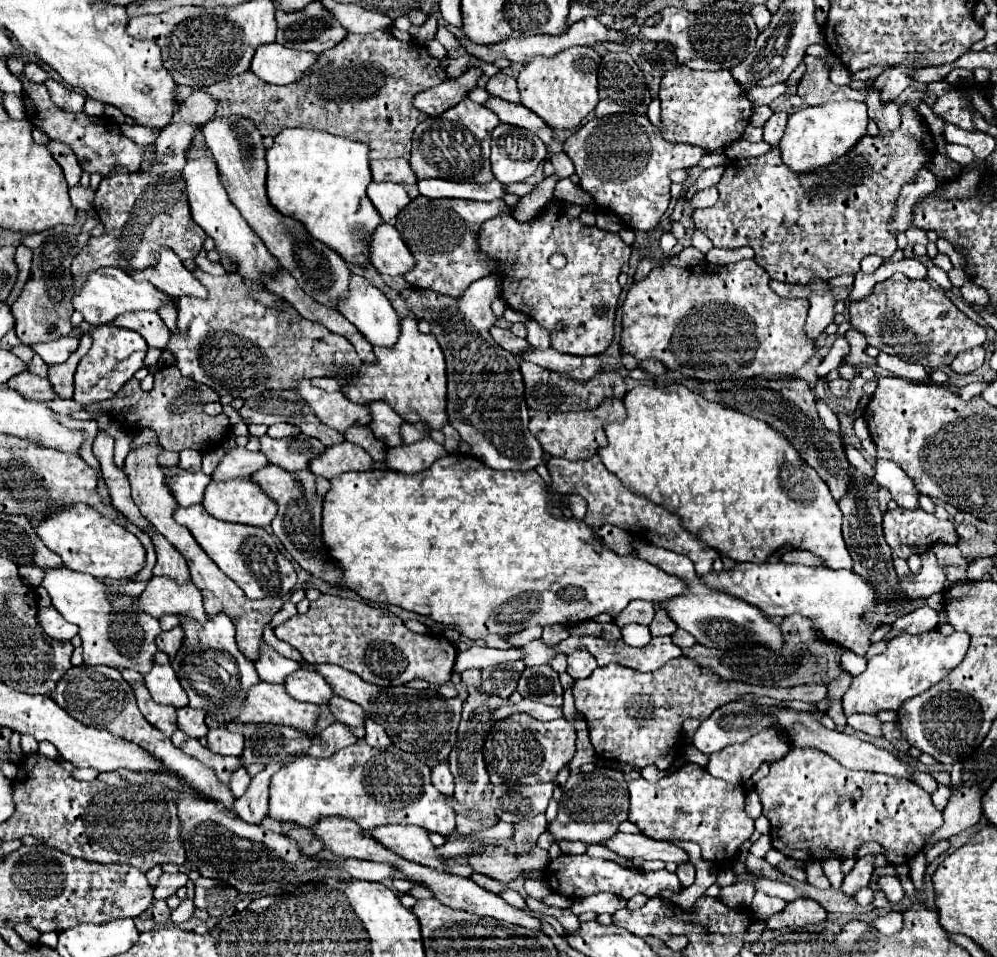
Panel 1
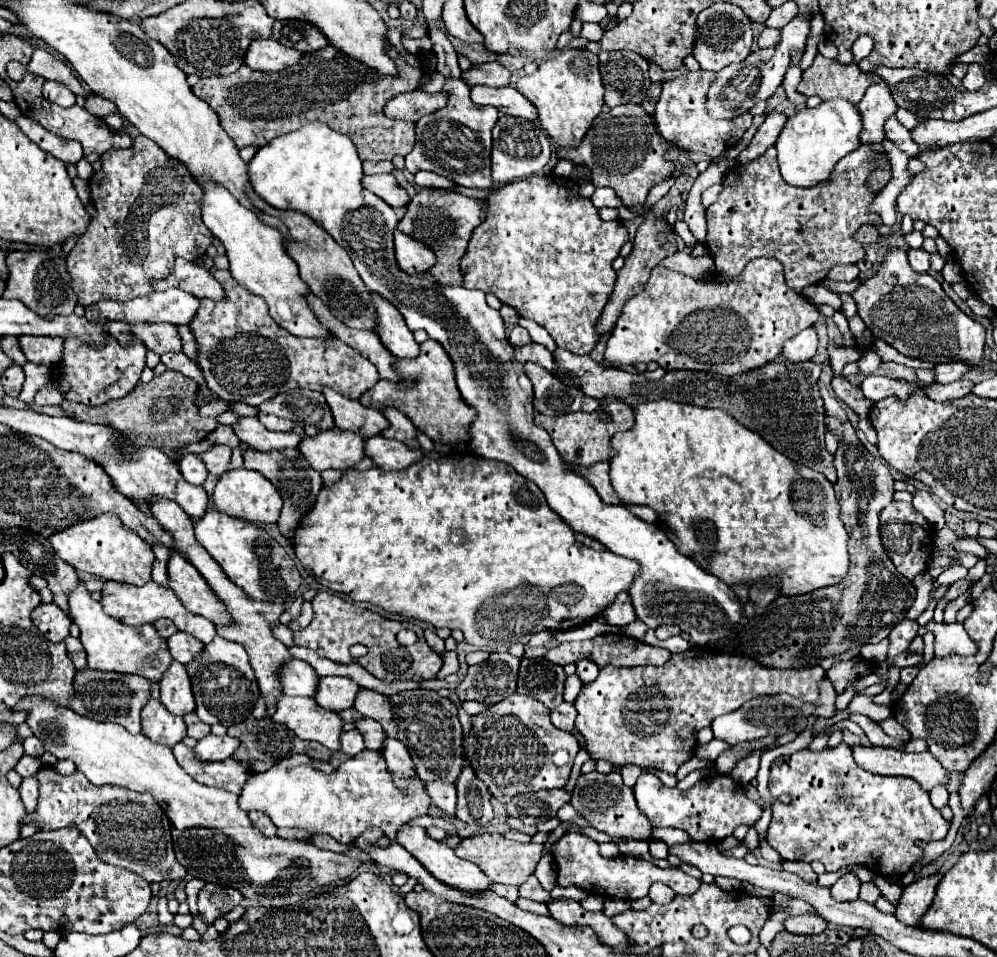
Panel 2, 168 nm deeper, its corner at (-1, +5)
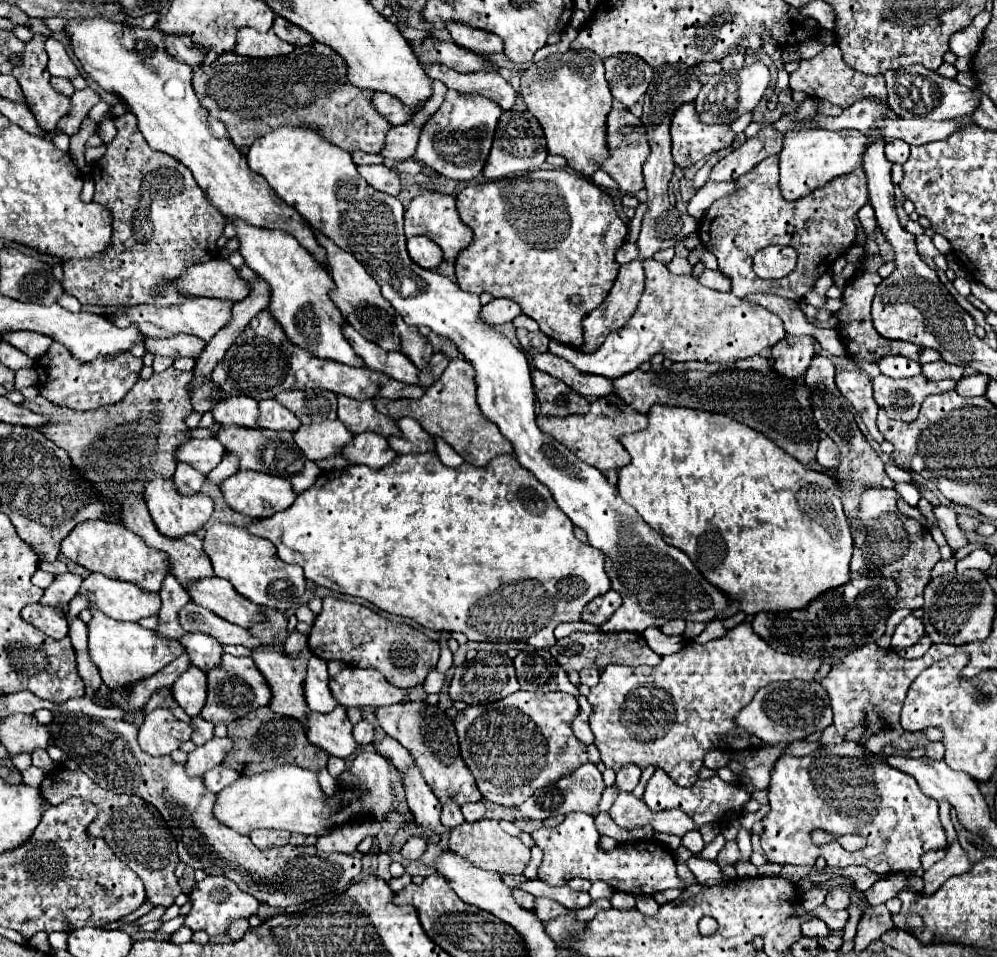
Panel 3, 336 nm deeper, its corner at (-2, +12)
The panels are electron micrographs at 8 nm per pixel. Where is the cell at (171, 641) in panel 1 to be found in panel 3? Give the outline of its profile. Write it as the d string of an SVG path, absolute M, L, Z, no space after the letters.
M185 633L181 637L181 645L185 647L191 665L199 667L201 671L209 671L211 667L215 667L223 653L223 647L215 639L203 633Z

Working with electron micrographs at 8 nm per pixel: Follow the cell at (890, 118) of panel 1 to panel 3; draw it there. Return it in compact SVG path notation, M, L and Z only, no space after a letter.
M891 139L891 143L885 145L885 155L891 163L905 163L909 159L909 145L903 143L903 139Z

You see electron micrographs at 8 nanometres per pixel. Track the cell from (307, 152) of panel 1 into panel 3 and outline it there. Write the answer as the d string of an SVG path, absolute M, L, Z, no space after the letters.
M285 125L279 127L261 139L257 139L249 153L247 153L249 167L263 175L275 195L279 195L287 205L297 209L303 219L309 221L309 225L317 231L323 231L333 243L337 243L341 249L349 251L363 263L363 267L373 275L373 279L379 283L383 297L395 307L395 311L403 317L413 327L427 325L433 333L447 337L453 341L459 349L459 353L473 365L475 369L475 385L477 385L477 403L481 413L499 427L505 439L511 441L513 453L517 461L531 471L553 495L557 507L571 519L573 525L581 527L587 537L589 545L597 547L603 551L609 561L607 565L607 575L611 579L611 587L617 589L623 595L623 605L619 611L601 625L601 631L633 631L633 633L643 633L647 627L661 627L663 623L671 619L685 619L685 621L699 621L699 623L709 623L713 621L719 613L723 613L729 607L729 597L719 591L715 585L707 583L699 569L691 563L691 559L679 551L677 547L671 547L663 541L661 533L657 533L651 525L647 525L639 513L627 505L621 497L617 487L609 485L605 475L577 459L567 447L563 447L559 441L555 441L551 435L543 433L537 423L535 423L535 391L531 385L531 371L529 371L529 361L521 349L517 349L501 331L497 331L493 325L485 323L481 319L481 299L475 293L467 293L457 287L451 279L445 275L439 275L435 271L423 269L411 261L405 249L405 235L403 235L403 205L399 199L375 191L371 185L367 185L359 173L357 165L351 159L351 153L335 147L329 143L317 129L303 127L303 125Z

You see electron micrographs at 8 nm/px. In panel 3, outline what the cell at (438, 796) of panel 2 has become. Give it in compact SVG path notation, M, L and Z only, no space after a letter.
M447 799L447 803L441 805L441 823L449 829L461 825L465 819L461 815L461 809L457 803L453 803L453 799Z

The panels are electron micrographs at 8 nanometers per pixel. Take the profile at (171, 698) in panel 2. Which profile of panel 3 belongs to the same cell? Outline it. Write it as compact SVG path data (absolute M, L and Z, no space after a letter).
M189 667L179 679L171 685L171 695L177 701L177 705L189 715L195 717L201 713L201 707L205 703L205 689L207 689L207 677L201 669Z

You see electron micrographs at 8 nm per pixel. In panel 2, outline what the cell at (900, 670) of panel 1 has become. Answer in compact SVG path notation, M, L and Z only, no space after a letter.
M934 622L934 656L972 656L978 652L978 644L968 636L962 622Z

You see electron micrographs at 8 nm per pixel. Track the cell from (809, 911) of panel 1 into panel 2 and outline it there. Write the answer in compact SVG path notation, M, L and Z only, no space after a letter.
M804 914L804 916L790 916L786 920L786 930L792 934L822 934L826 930L826 920L824 918L814 918L814 914Z

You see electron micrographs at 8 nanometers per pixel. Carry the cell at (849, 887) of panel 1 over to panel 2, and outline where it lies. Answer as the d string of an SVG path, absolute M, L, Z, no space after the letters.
M844 874L832 888L830 894L834 900L838 902L852 902L858 898L858 890L860 890L860 882L854 874Z

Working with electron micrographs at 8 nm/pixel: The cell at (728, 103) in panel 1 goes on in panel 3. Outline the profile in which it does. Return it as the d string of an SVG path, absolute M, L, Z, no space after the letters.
M695 101L683 103L671 119L673 161L679 167L691 167L703 157L731 147L735 133L729 125L707 125L695 111Z

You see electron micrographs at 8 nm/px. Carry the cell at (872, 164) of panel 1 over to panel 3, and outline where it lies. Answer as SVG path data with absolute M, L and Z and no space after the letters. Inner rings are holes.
M771 155L755 165L747 175L741 175L735 181L735 193L717 199L709 207L705 219L699 223L697 235L703 241L703 247L717 257L719 269L733 281L733 295L747 297L751 293L771 293L801 301L803 295L813 289L815 281L833 267L835 259L855 245L855 215L869 201L869 197L863 171L859 169L851 175L833 179L795 203L787 203L779 191L777 165L779 155ZM767 245L789 245L799 253L795 271L775 285L765 285L765 281L759 279L751 267L753 255Z

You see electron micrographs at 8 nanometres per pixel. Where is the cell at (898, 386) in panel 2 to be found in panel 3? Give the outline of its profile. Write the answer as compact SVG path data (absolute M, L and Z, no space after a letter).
M877 375L873 379L873 397L879 407L887 409L891 419L915 421L923 399L931 393L945 393L955 389L955 379L929 381L925 375L915 375L907 379L893 379L887 375Z

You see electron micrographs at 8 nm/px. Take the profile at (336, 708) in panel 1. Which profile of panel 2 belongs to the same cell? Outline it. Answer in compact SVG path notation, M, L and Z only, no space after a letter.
M362 718L362 720L356 722L356 728L364 736L364 742L366 742L368 750L374 750L374 752L382 752L384 750L386 734L384 734L382 726L378 726L378 722L374 722L370 718Z

